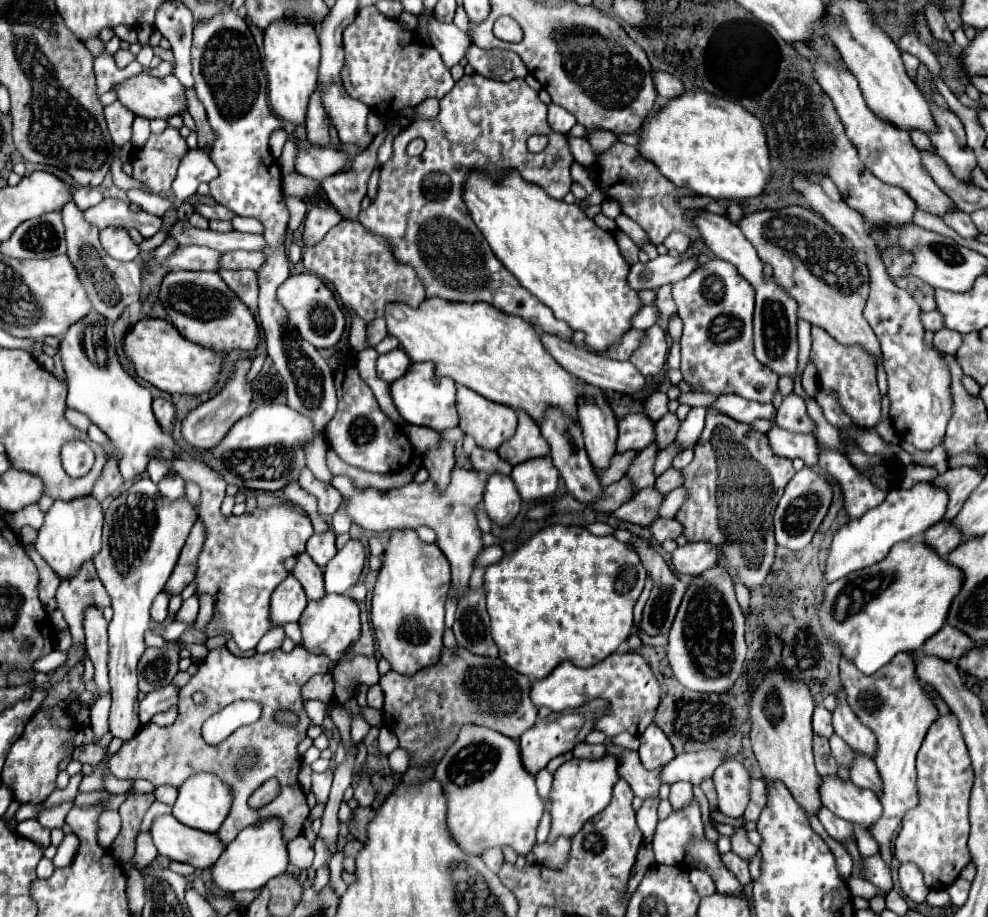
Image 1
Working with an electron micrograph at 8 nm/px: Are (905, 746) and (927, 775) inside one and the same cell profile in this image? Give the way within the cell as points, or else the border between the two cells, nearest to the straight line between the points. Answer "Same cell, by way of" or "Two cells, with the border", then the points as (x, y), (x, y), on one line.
Two cells, with the border (892, 847), (894, 837), (899, 832), (904, 817), (908, 814), (908, 811), (919, 805), (916, 767), (917, 754), (930, 727), (941, 716)

